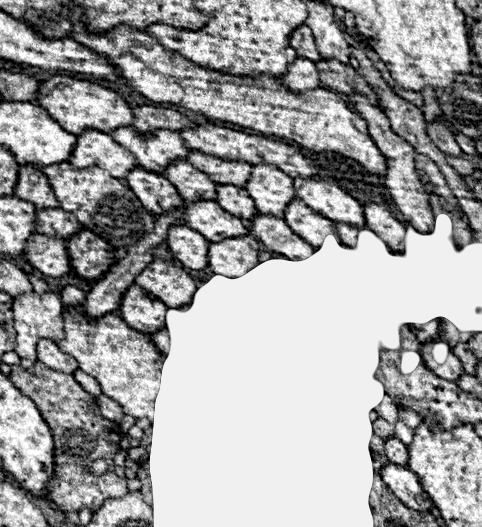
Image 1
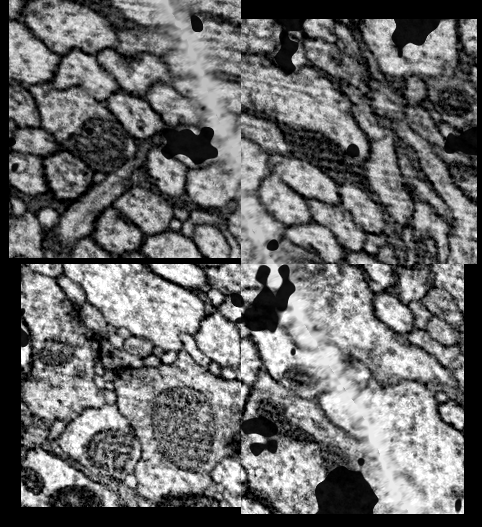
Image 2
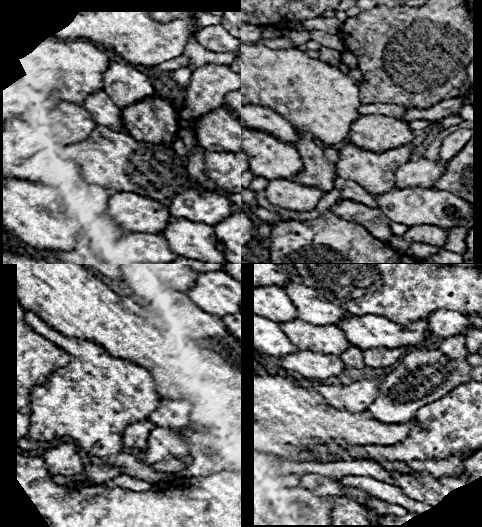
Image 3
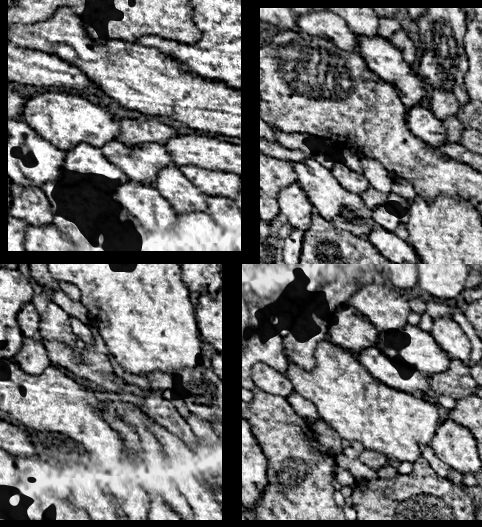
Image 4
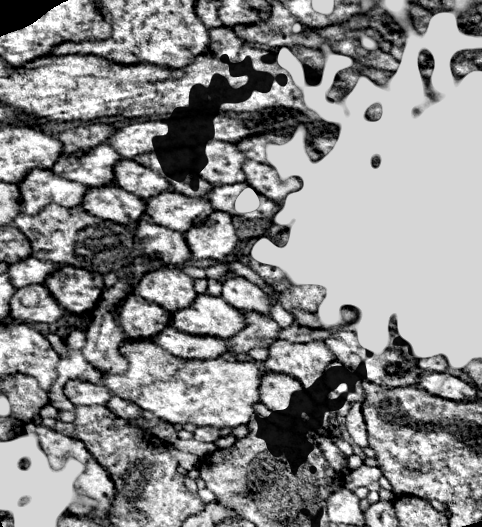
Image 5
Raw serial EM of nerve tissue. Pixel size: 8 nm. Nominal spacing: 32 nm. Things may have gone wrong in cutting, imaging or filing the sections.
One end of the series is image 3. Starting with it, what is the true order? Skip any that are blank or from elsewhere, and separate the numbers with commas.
3, 5, 4, 2, 1

